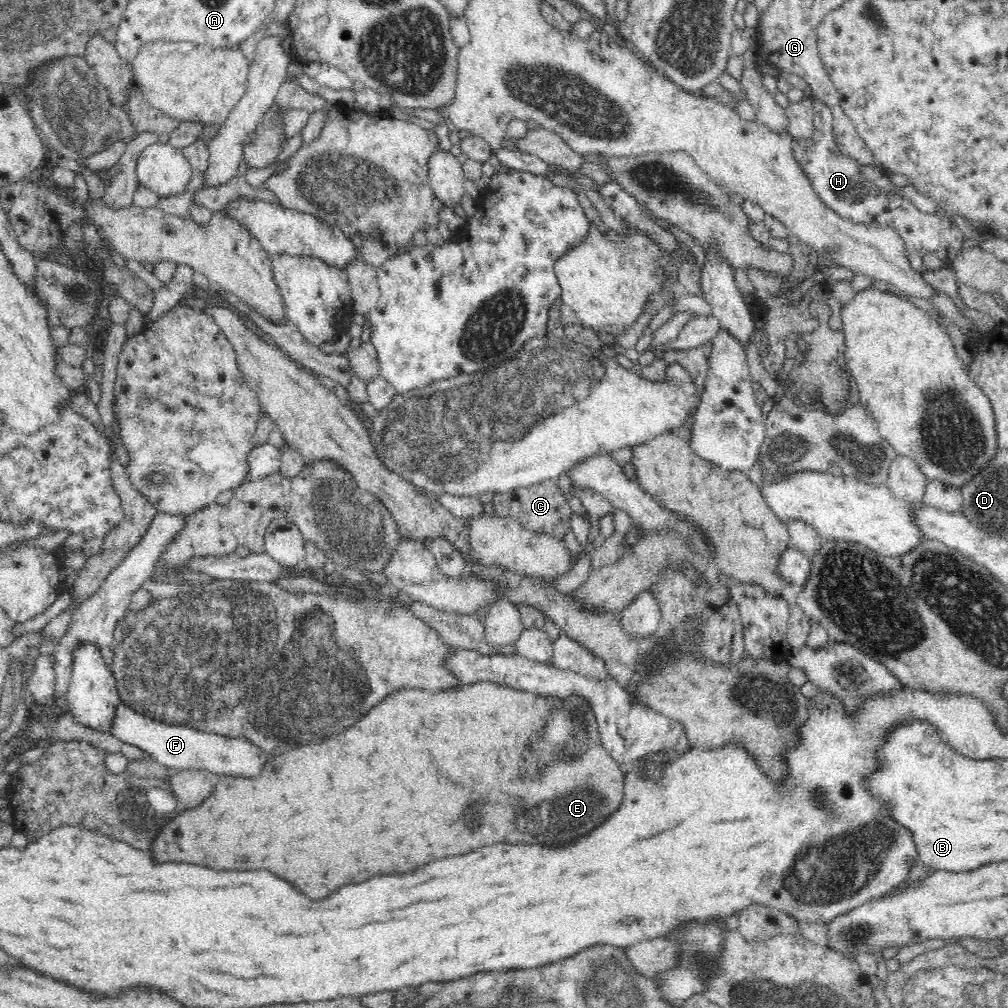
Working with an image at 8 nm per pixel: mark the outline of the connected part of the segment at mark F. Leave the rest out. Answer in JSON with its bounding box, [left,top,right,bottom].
[109,700,266,776]

